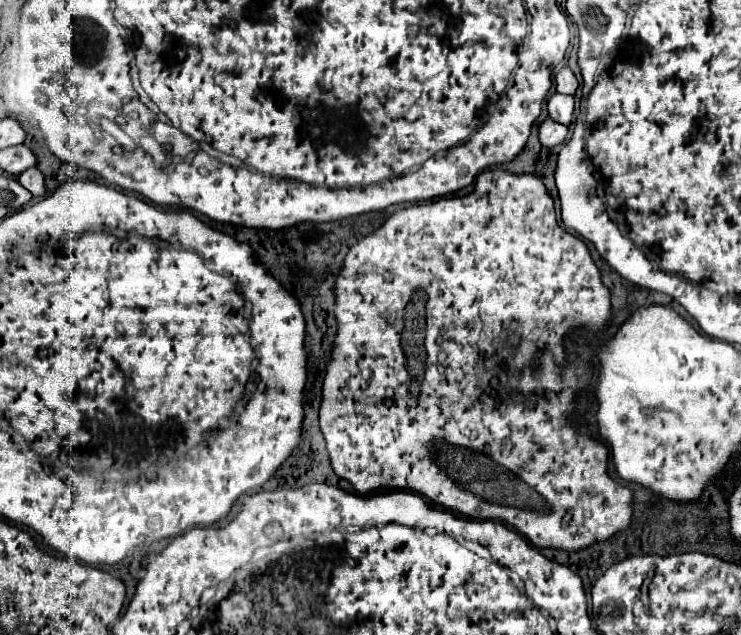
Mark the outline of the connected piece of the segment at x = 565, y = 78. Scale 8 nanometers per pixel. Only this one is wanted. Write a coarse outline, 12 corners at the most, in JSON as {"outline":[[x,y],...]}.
{"outline":[[563,67],[555,75],[555,89],[573,95],[579,87],[573,71]]}

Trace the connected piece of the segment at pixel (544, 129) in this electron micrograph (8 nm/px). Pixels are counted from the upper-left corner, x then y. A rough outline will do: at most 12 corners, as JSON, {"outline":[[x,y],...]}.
{"outline":[[549,117],[539,125],[547,149],[561,145],[567,127]]}

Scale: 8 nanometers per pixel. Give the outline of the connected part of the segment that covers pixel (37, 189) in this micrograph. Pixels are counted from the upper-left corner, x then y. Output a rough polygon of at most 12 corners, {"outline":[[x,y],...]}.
{"outline":[[31,167],[19,175],[21,185],[33,195],[45,195],[43,173]]}

